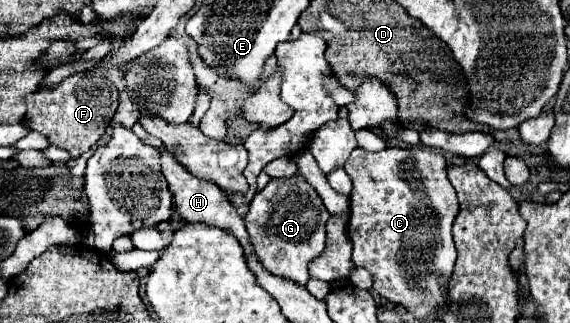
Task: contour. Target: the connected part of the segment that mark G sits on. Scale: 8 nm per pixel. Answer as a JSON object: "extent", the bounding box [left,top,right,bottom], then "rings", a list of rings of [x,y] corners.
{"extent":[245,175,329,285],"rings":[[[299,175],[291,179],[271,179],[261,189],[247,211],[245,225],[261,263],[275,275],[293,279],[299,285],[307,285],[307,265],[325,249],[325,223],[329,211],[315,189]]]}

